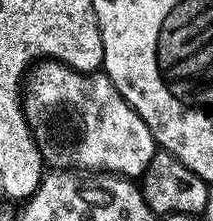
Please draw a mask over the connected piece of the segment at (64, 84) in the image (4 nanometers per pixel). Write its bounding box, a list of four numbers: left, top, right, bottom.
[22,60,158,180]

